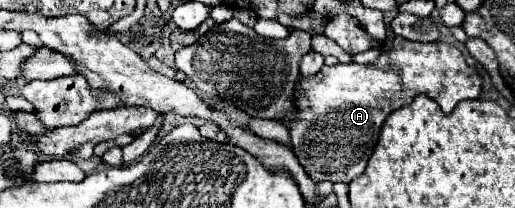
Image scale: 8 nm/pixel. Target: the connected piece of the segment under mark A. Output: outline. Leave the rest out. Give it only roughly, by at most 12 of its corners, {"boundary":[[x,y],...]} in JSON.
{"boundary":[[395,37],[375,63],[299,79],[293,153],[313,181],[365,171],[389,113],[445,113],[482,82],[455,45]]}

